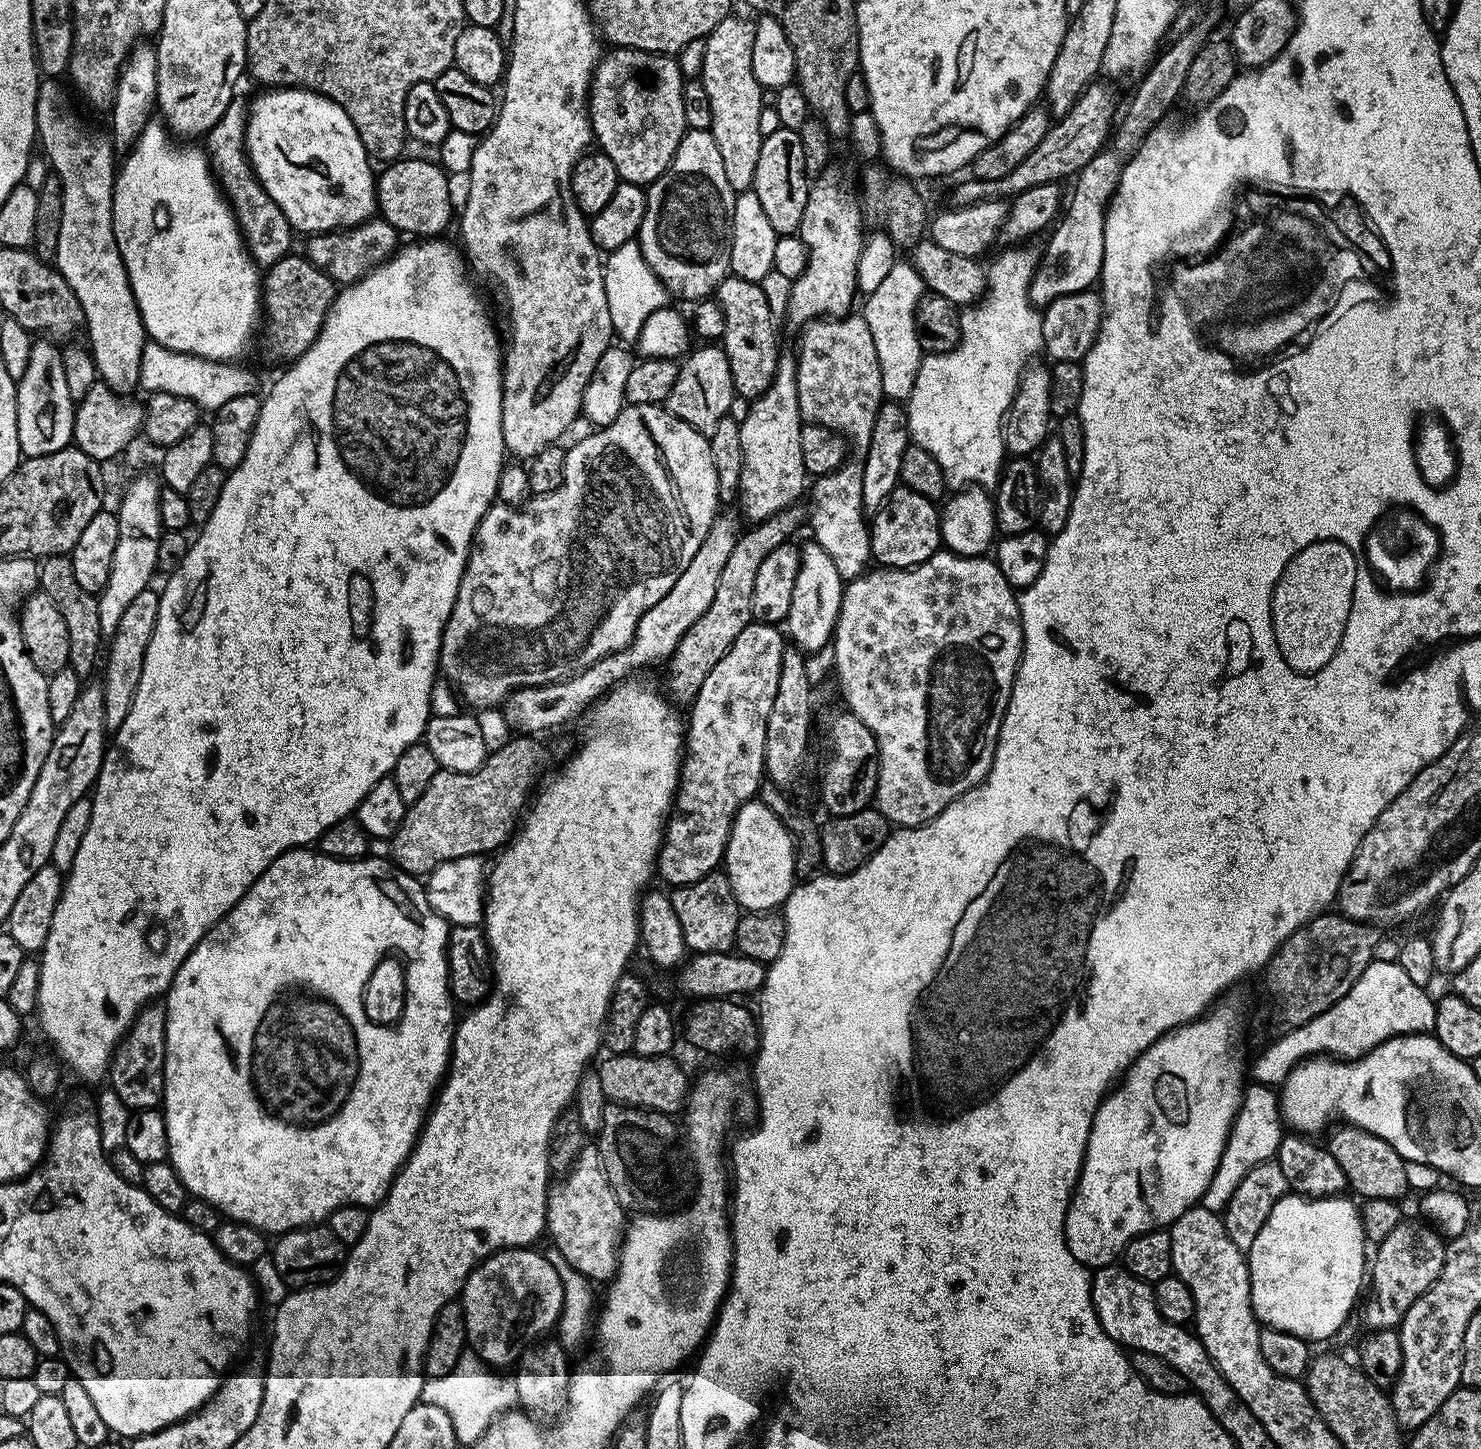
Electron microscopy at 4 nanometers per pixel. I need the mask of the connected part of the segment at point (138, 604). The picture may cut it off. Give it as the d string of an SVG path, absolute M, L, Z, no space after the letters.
M151 587L146 590L142 590L142 594L138 594L138 598L134 598L134 602L130 602L130 606L128 609L122 614L122 622L118 622L118 630L114 635L110 638L110 644L112 646L107 647L106 650L106 659L102 664L102 672L104 668L104 680L102 679L102 687L104 689L104 727L107 729L109 733L115 734L120 727L122 726L122 722L126 722L126 714L130 714L130 702L134 702L134 694L138 694L138 682L142 682L142 666L146 662L146 650L150 646L150 638L154 634L154 626L156 625L156 619L158 618L158 606L160 605L160 592L153 590Z

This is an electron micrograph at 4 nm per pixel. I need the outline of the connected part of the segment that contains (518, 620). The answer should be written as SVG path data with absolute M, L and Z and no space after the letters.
M628 404L608 427L601 427L592 433L593 436L582 437L572 449L569 447L565 451L564 477L558 490L545 496L533 495L527 503L517 508L493 503L472 535L468 561L458 586L458 598L440 639L440 668L443 675L445 672L456 683L465 702L476 708L503 705L518 688L537 688L578 676L604 656L625 648L635 638L642 614L646 614L646 610L650 610L650 606L654 606L654 602L664 597L670 586L682 578L682 570L690 566L694 554L698 554L698 546L702 546L706 534L710 534L710 526L716 520L716 507L721 507L722 501L718 490L718 474L714 470L714 457L710 455L710 442L705 433L682 422L667 407L659 404Z

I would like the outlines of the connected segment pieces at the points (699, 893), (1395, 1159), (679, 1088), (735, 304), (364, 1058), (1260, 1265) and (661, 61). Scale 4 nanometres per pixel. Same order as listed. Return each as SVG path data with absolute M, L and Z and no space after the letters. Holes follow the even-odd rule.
M723 871L711 872L696 884L677 887L671 897L678 926L682 926L682 938L693 953L727 952L735 945L742 909Z
M1351 1126L1337 1128L1340 1129L1329 1140L1326 1140L1326 1147L1330 1150L1330 1154L1334 1154L1338 1166L1342 1166L1342 1174L1346 1174L1348 1179L1348 1188L1356 1191L1357 1197L1364 1200L1382 1198L1383 1200L1399 1201L1400 1196L1409 1195L1406 1162L1400 1157L1398 1150L1394 1150L1394 1146L1390 1146L1390 1142L1361 1128Z
M612 1054L609 1060L598 1064L602 1090L609 1102L626 1104L634 1108L647 1108L649 1112L676 1114L685 1107L690 1095L688 1076L667 1056L637 1056L635 1054Z
M729 274L714 293L714 300L725 316L722 347L730 366L732 385L736 387L736 396L745 396L748 402L758 399L768 389L780 361L781 349L776 348L776 324L772 321L772 308L768 305L764 287L763 283L744 281Z
M308 846L290 848L286 852L281 852L276 857L276 861L262 873L255 877L248 888L247 894L241 898L237 904L228 910L218 923L206 933L194 946L194 950L182 962L178 974L174 974L172 985L168 987L166 993L166 1058L164 1059L164 1098L162 1101L162 1111L166 1122L166 1138L168 1139L168 1160L178 1170L178 1178L186 1186L186 1190L195 1199L210 1202L229 1220L237 1220L243 1224L249 1224L265 1234L283 1234L292 1232L295 1228L305 1226L316 1226L327 1221L332 1212L340 1207L356 1205L364 1209L371 1209L380 1203L388 1195L392 1179L400 1173L400 1169L408 1163L408 1155L412 1153L412 1147L420 1139L420 1133L424 1127L424 1121L428 1118L428 1113L433 1107L437 1091L445 1079L448 1070L446 1059L446 1014L454 1007L454 1004L446 1004L446 986L448 984L448 934L450 925L448 921L442 919L434 911L428 901L428 894L423 883L420 884L415 875L411 872L403 872L397 868L391 859L372 860L365 858L362 860L339 860L325 856L319 850L313 850ZM387 952L397 952L404 959L404 996L400 992L388 992L381 1000L364 1000L364 991L368 988L368 983L372 980L372 975L376 972L376 967L384 960ZM404 1000L404 1016L396 1020L396 1004Z
M1287 1194L1277 1202L1269 1217L1266 1218L1265 1225L1258 1232L1258 1236L1254 1239L1254 1244L1250 1246L1246 1253L1248 1262L1248 1273L1250 1274L1250 1298L1252 1299L1252 1309L1257 1320L1266 1328L1274 1330L1286 1330L1286 1334L1294 1334L1298 1338L1315 1342L1315 1340L1328 1340L1344 1323L1348 1320L1348 1315L1352 1312L1352 1307L1361 1299L1360 1287L1366 1284L1366 1256L1364 1260L1364 1247L1366 1241L1364 1238L1364 1227L1360 1221L1360 1209L1357 1201L1344 1200L1343 1195L1329 1196L1326 1200L1310 1200L1306 1196L1298 1196L1295 1194Z
M617 48L611 49L612 53L605 55L600 63L596 65L596 75L592 82L592 90L588 97L588 117L592 120L592 134L599 151L605 152L614 162L614 170L618 170L621 181L625 184L638 184L647 186L652 184L676 158L676 151L680 145L680 140L685 134L686 125L684 122L684 111L682 110L682 90L684 89L684 76L680 72L679 63L671 55L658 52L643 52L637 48Z

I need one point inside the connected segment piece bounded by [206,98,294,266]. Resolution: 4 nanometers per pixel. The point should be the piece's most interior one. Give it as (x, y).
(267, 232)

